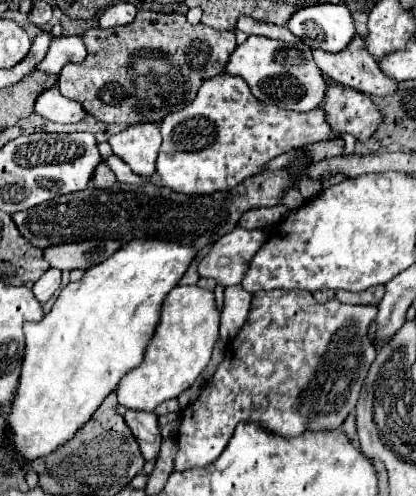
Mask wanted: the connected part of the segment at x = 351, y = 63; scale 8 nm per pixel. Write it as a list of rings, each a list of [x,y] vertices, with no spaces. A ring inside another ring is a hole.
[[[355,35],[343,51],[329,53],[313,47],[311,53],[317,67],[325,75],[343,85],[361,89],[363,93],[383,97],[391,95],[391,91],[397,87],[395,79],[387,79],[387,75],[379,71],[379,65],[375,59],[371,59],[371,53],[367,51],[365,39],[361,35]]]

